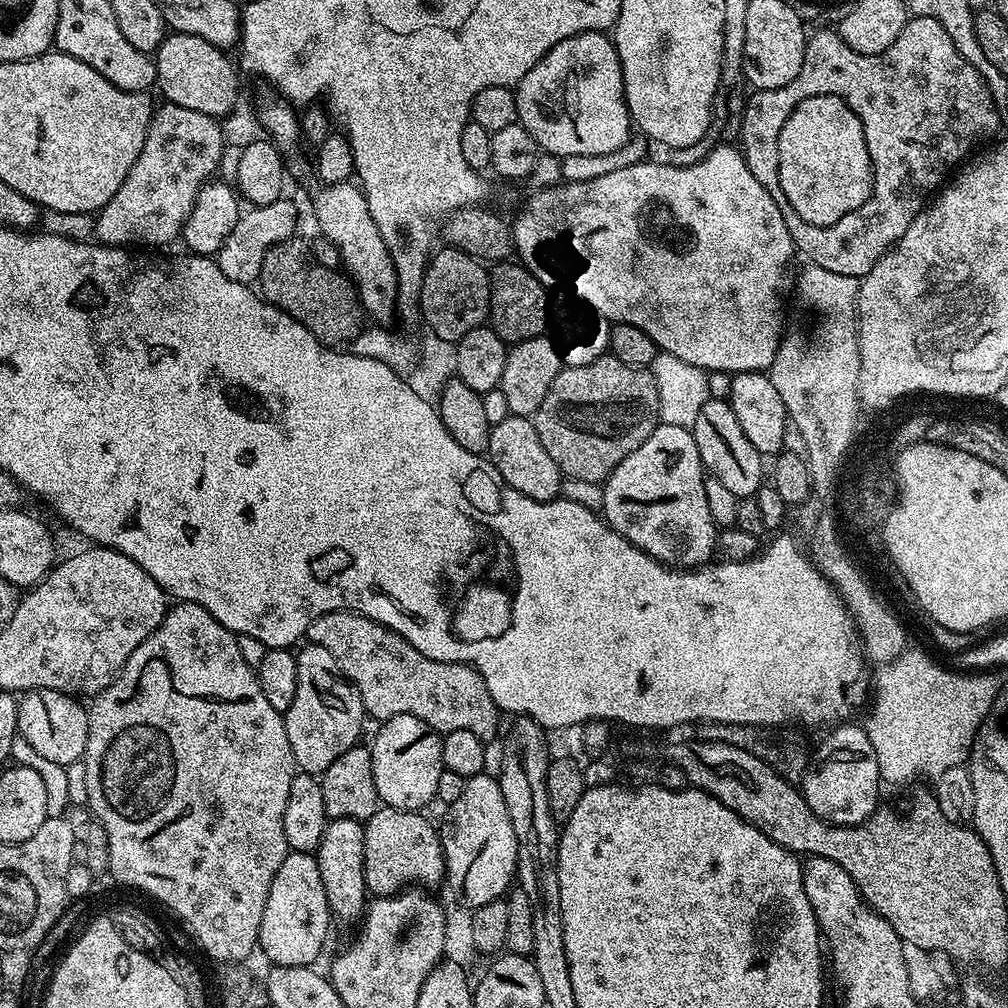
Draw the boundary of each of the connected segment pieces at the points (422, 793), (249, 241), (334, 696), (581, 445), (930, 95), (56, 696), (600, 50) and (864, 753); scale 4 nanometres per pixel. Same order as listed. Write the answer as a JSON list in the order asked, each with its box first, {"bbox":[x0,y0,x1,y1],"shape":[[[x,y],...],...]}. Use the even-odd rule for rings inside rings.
[{"bbox":[372,714,444,812],"shape":[[[398,714],[383,721],[376,732],[372,749],[372,773],[374,786],[380,795],[380,804],[401,808],[407,812],[420,812],[428,803],[436,800],[438,778],[444,773],[441,733],[435,732],[422,718],[410,714]]]},{"bbox":[214,198,297,285],"shape":[[[281,198],[269,204],[258,204],[241,211],[230,238],[215,253],[214,259],[219,264],[222,274],[239,284],[255,285],[260,279],[262,258],[278,242],[293,239],[297,231],[297,210],[288,198]]]},{"bbox":[283,643,366,774],"shape":[[[305,643],[296,652],[296,661],[298,691],[294,693],[294,702],[290,702],[290,710],[283,713],[286,738],[290,738],[290,750],[296,759],[297,769],[322,774],[330,762],[342,758],[346,750],[357,747],[359,740],[356,739],[364,728],[366,713],[358,690],[342,674],[330,650]]]},{"bbox":[534,354,661,484],"shape":[[[611,354],[599,356],[590,362],[590,366],[564,366],[550,385],[546,398],[542,398],[542,406],[538,406],[534,423],[538,438],[542,438],[542,446],[546,446],[546,454],[554,458],[565,477],[603,484],[620,465],[622,458],[634,454],[634,450],[638,450],[638,446],[642,446],[642,442],[646,442],[657,424],[661,423],[658,386],[648,368],[626,366],[626,362],[618,362],[618,358]]]},{"bbox":[738,16,1002,278],"shape":[[[912,16],[906,26],[902,26],[902,34],[898,34],[882,54],[858,54],[858,50],[850,50],[836,30],[816,30],[813,33],[804,41],[802,70],[798,70],[794,82],[786,82],[786,86],[777,88],[758,88],[747,97],[738,147],[744,154],[746,166],[750,166],[750,174],[754,174],[754,179],[764,187],[766,194],[774,198],[778,210],[782,210],[793,249],[799,255],[801,252],[809,265],[834,274],[862,278],[872,269],[874,262],[878,262],[878,258],[882,258],[892,245],[900,241],[902,234],[910,230],[910,222],[924,211],[930,197],[945,183],[944,175],[948,171],[951,173],[961,163],[959,160],[967,152],[974,151],[983,140],[993,139],[991,136],[1000,128],[1002,112],[996,107],[980,71],[958,54],[958,46],[954,46],[950,34],[946,34],[945,28],[934,22],[934,18]],[[814,95],[836,95],[849,104],[850,110],[861,120],[872,159],[872,196],[860,209],[846,214],[830,226],[812,226],[804,222],[794,212],[779,185],[779,132],[794,108]]]},{"bbox":[16,688,88,766],"shape":[[[36,688],[19,697],[16,731],[42,758],[67,766],[79,761],[86,750],[88,710],[75,696],[67,696],[58,690]]]},{"bbox":[515,32,634,158],"shape":[[[603,32],[574,34],[554,46],[515,85],[516,118],[534,137],[545,153],[563,158],[568,155],[604,155],[627,144],[634,132],[632,115],[624,97],[622,66],[613,37]]]},{"bbox":[802,722,882,824],"shape":[[[844,722],[833,727],[832,732],[811,753],[808,768],[804,771],[802,791],[804,801],[827,824],[860,824],[876,811],[880,800],[882,781],[878,770],[878,758],[874,754],[874,746],[870,746],[870,738],[863,727],[853,722]]]}]

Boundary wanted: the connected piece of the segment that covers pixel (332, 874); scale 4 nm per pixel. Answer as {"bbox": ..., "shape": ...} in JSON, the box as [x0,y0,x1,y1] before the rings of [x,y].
{"bbox":[315,818,366,921],"shape":[[[338,818],[329,820],[322,842],[315,850],[318,874],[322,874],[322,886],[326,890],[328,911],[340,920],[359,921],[366,911],[364,887],[364,824],[359,820]]]}

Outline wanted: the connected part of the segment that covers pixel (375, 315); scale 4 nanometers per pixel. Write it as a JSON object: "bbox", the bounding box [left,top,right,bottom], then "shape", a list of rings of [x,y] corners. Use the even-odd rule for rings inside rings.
{"bbox":[311,183,398,326],"shape":[[[355,183],[329,184],[311,193],[313,214],[320,227],[319,235],[324,236],[334,246],[340,255],[343,271],[360,295],[360,304],[364,307],[367,319],[380,326],[391,325],[391,320],[398,313],[398,274],[394,270],[394,262],[390,258],[390,250],[386,250],[386,242],[370,214],[370,206],[366,202],[363,191]]]}

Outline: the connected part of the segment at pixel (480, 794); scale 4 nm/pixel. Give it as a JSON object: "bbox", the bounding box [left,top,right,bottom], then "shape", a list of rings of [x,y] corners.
{"bbox":[439,774,518,910],"shape":[[[492,774],[469,776],[465,779],[458,802],[447,805],[444,825],[439,825],[440,845],[444,851],[444,875],[452,896],[467,910],[486,906],[486,902],[501,899],[513,887],[518,862],[518,842],[514,838],[514,822],[510,822],[510,810],[506,810],[506,798],[502,798],[502,786]]]}

